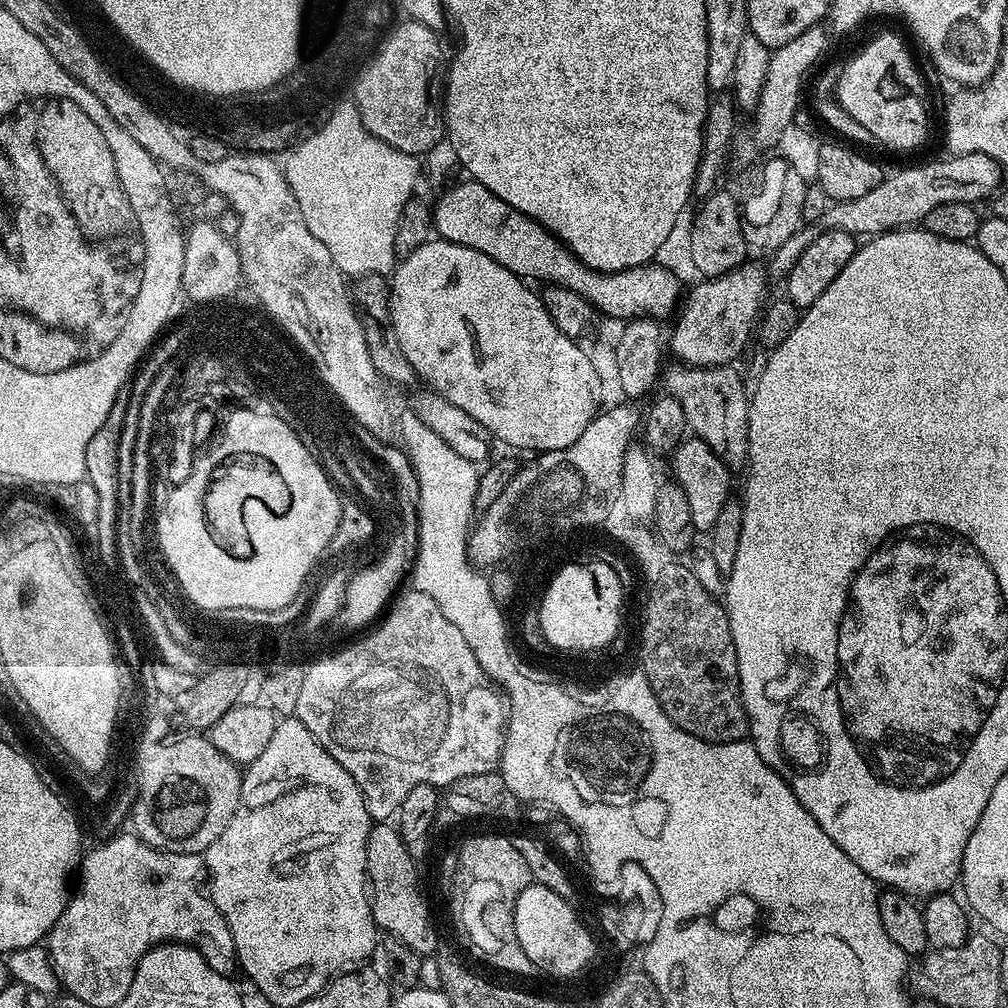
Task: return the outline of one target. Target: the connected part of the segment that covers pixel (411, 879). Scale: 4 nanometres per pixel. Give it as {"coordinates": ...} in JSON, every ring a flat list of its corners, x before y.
{"coordinates":[[373,823,366,842,366,866,372,901,372,917,381,933,389,932,393,941,400,941,410,950,424,955,433,945,432,931,425,917,423,900,417,887,422,876,417,861,406,850,399,831,391,823]]}

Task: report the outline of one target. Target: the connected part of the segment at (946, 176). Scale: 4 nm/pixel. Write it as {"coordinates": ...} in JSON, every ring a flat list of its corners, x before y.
{"coordinates":[[977,152,952,154,949,160,932,160,929,164,912,164,909,168,900,168,897,172,885,175,870,190,870,194,862,194,862,198,838,200,827,205,819,223,805,223,782,246,771,253,772,261,766,264,769,277,783,277,794,270,794,262,802,258,806,246,818,238,822,231,842,230,857,238,871,238,881,232,891,232,897,228,919,225,927,218,935,207,948,203,966,203,979,205,979,200,987,201,1001,187,1002,169,994,158]]}

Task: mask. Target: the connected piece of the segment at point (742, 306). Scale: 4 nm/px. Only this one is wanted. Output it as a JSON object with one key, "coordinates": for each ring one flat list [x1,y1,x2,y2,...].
{"coordinates":[[748,262,725,275,697,281,692,286,694,288,685,293,675,317,677,320,670,338,670,348,680,359,677,361,689,367,723,367,733,363,732,360,743,350,747,340,751,339,762,306,760,302,764,292,764,280,766,281,766,274,763,267]]}

